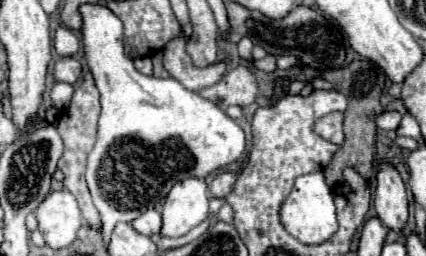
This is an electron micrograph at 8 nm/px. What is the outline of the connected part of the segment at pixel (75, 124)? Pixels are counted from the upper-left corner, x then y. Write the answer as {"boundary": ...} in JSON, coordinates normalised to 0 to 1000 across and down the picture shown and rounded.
{"boundary":[[[207,289],[207,297],[192,305],[192,328],[178,336],[160,430],[136,469],[136,508],[141,508],[146,547],[150,547],[150,602],[146,602],[141,633],[136,633],[136,656],[150,672],[150,703],[146,703],[150,734],[160,734],[178,766],[178,781],[188,797],[188,820],[192,820],[192,844],[221,891],[235,891],[235,844],[225,828],[225,805],[216,797],[202,703],[197,703],[197,664],[202,664],[202,609],[207,609],[207,594],[216,586],[216,570],[225,555],[225,477],[230,477],[230,453],[235,453],[230,352],[221,336],[221,305]]]}

